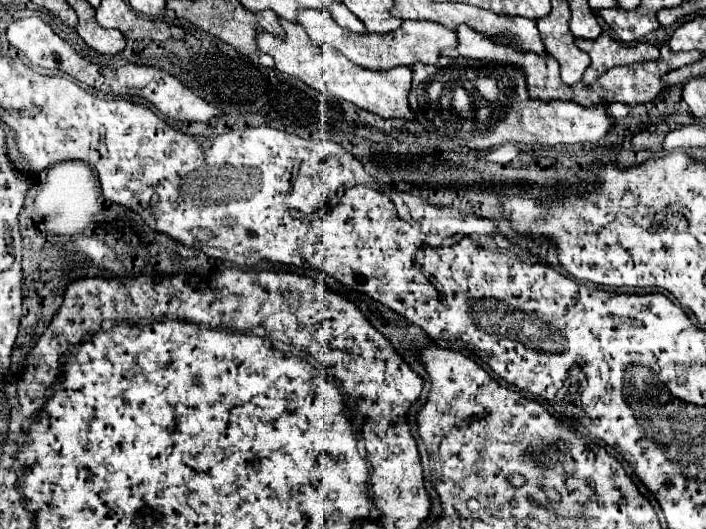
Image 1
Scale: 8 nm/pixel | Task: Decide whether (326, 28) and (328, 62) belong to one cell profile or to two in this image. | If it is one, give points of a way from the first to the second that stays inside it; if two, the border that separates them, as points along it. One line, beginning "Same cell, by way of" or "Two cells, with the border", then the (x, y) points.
Two cells, with the border (298, 22), (300, 25), (304, 26), (304, 29), (308, 32), (308, 35), (310, 35), (310, 37), (316, 43), (320, 44)

